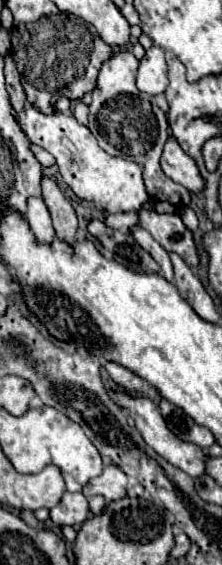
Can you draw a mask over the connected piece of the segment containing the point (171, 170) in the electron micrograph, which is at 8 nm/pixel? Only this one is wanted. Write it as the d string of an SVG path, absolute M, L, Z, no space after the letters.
M169 138L163 148L161 168L173 182L185 186L189 192L203 192L203 176L199 176L195 160L191 160L191 156L187 156L173 138Z

